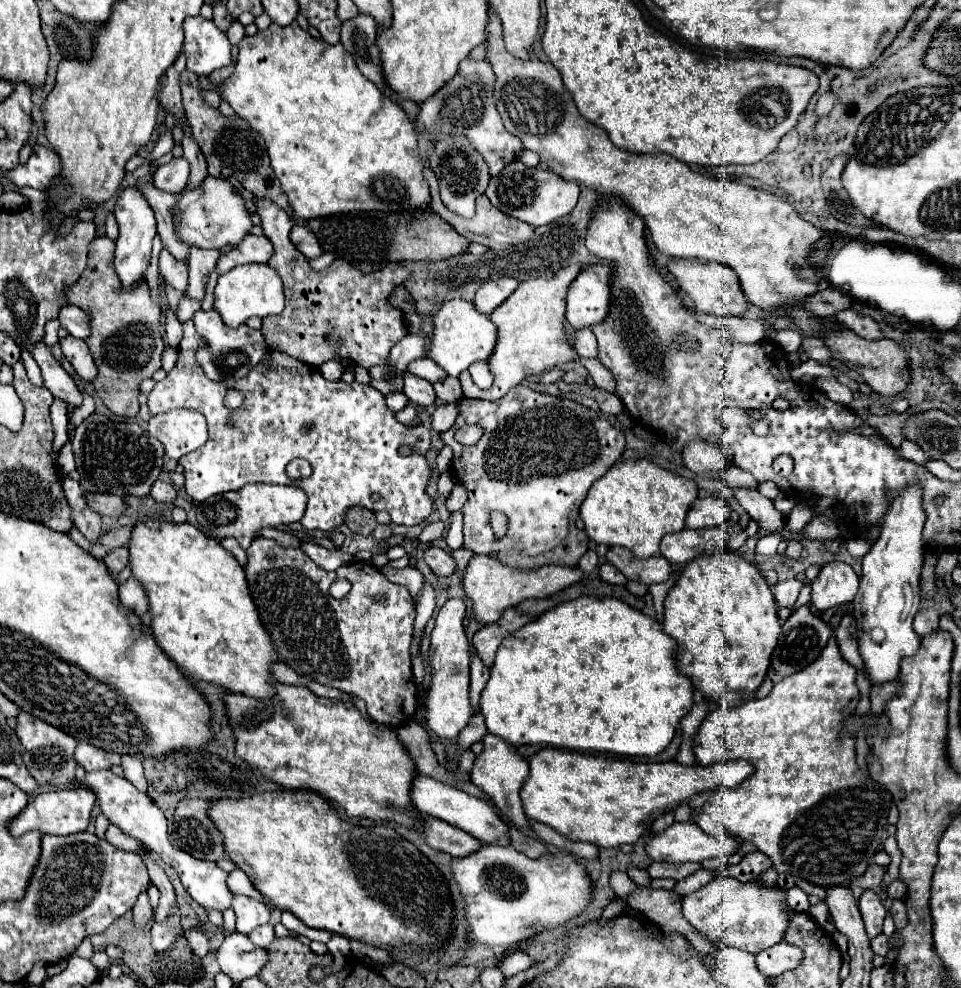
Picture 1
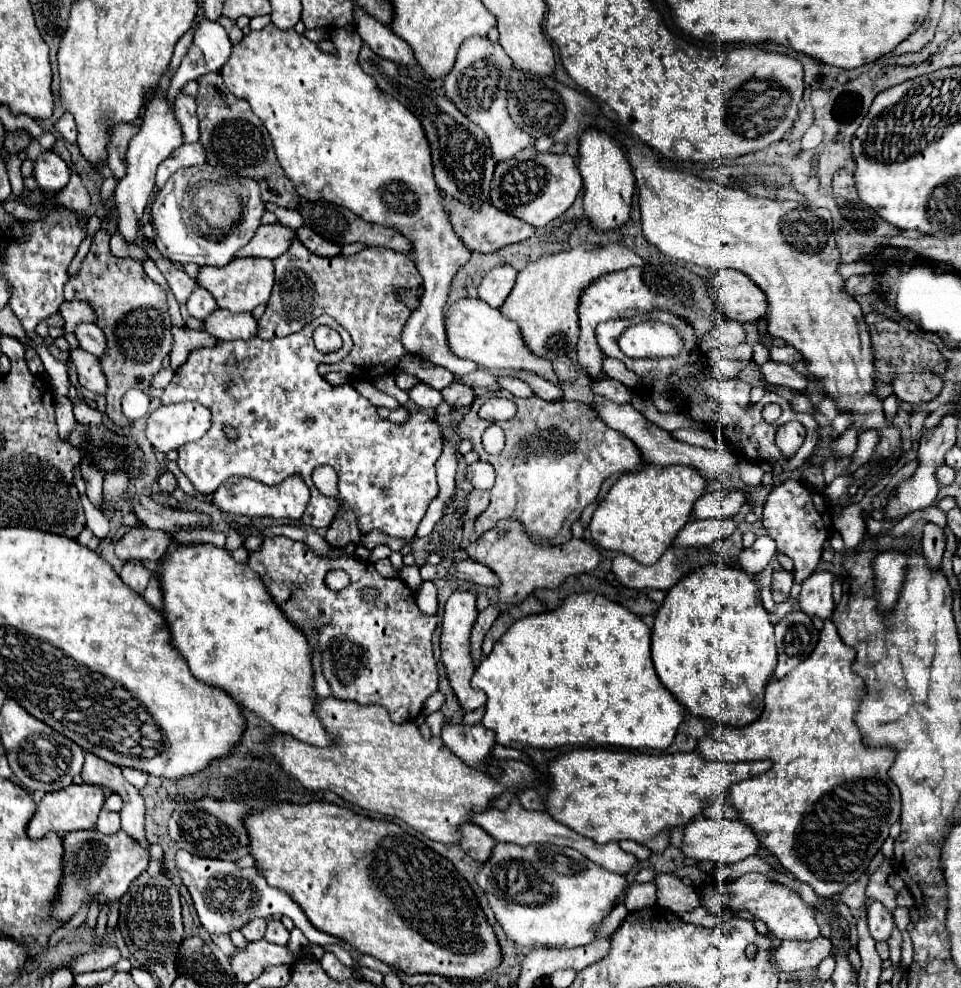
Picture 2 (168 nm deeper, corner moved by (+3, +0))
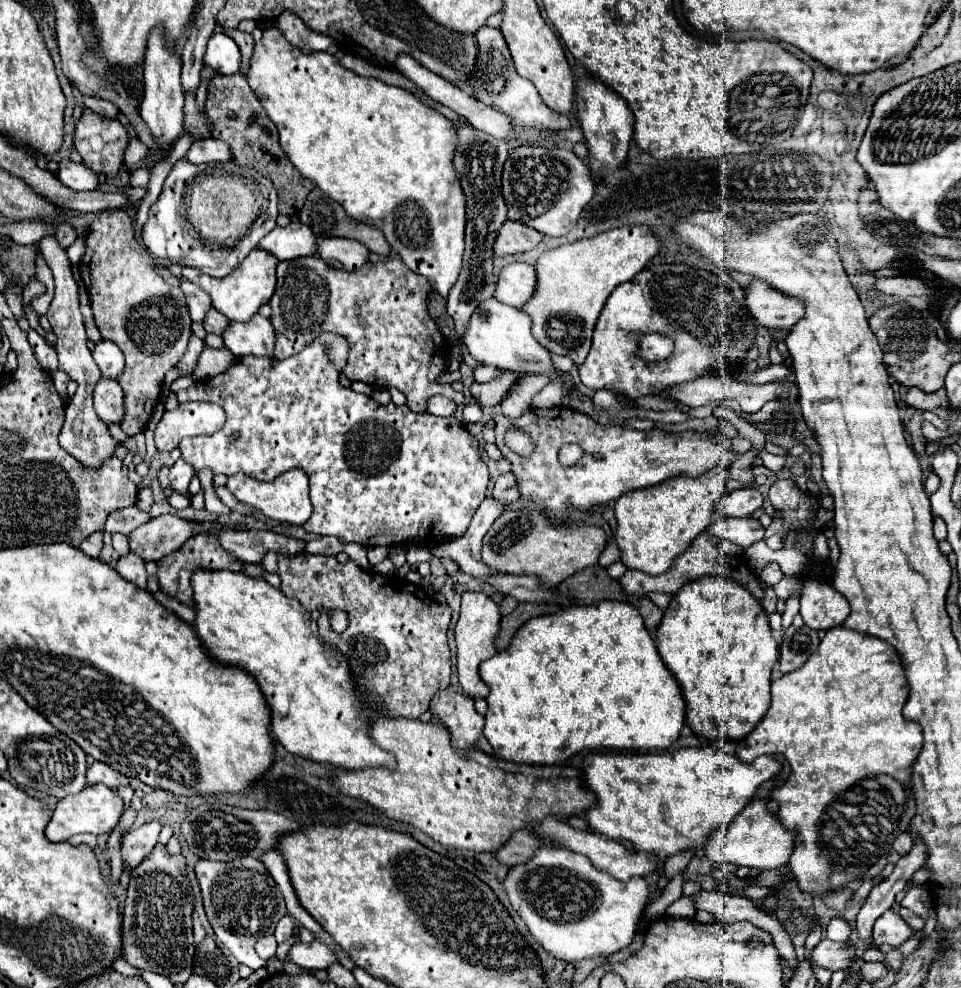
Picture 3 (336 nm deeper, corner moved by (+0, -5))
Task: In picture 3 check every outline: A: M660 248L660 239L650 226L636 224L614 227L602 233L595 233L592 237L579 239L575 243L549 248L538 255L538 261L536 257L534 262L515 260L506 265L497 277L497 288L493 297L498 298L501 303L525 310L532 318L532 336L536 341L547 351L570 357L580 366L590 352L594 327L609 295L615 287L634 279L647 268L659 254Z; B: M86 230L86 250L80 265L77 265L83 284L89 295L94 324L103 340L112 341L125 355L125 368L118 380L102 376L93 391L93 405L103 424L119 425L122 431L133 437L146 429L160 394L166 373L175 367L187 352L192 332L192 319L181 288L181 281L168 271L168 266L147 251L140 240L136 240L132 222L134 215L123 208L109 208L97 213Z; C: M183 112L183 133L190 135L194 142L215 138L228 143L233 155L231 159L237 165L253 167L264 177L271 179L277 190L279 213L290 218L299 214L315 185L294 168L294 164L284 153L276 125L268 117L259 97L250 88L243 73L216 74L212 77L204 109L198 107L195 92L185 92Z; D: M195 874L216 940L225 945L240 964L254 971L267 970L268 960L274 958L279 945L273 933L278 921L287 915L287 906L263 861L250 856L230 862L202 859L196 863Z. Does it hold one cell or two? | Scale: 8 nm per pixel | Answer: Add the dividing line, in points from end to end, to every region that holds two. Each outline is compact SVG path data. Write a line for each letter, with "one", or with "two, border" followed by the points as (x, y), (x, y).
A: two, border (534, 262), (537, 278), (536, 292), (530, 300), (520, 307)
B: two, border (117, 380), (122, 389), (124, 406), (124, 415), (119, 426)
C: two, border (204, 109), (211, 123), (212, 137)
D: two, border (272, 934), (265, 934), (254, 946), (255, 950), (267, 960)

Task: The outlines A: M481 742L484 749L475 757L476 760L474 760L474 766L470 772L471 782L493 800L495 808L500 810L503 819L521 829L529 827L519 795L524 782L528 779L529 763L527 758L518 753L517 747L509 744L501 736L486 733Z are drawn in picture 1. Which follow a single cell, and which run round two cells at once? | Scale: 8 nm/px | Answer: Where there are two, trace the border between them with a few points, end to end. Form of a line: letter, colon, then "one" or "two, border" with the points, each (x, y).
A: one

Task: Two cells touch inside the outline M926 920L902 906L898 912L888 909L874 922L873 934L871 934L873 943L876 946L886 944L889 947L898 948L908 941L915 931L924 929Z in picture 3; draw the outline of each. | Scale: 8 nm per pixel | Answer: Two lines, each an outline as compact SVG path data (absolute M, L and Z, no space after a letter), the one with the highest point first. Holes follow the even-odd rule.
M900 906L897 913L900 915L900 917L902 917L902 920L906 921L906 923L908 923L908 925L914 929L914 932L924 929L927 919L924 919L924 917L921 917L921 915L918 915L910 911L910 909L906 909L902 906Z
M888 909L874 922L871 936L876 946L886 944L889 947L898 948L902 943L908 941L913 933L914 929L902 920L897 912Z

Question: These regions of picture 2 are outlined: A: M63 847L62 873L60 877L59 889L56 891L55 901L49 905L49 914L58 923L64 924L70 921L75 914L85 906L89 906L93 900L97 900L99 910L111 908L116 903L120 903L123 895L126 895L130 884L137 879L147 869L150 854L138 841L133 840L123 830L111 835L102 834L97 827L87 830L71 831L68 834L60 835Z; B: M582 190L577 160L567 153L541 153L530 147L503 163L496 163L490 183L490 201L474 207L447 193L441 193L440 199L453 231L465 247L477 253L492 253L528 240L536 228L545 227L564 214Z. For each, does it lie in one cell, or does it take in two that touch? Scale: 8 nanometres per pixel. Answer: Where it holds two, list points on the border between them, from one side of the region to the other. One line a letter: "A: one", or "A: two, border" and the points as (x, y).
A: one
B: two, border (489, 201), (502, 211), (523, 219), (535, 228)

